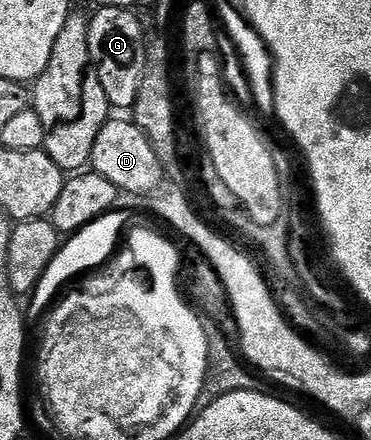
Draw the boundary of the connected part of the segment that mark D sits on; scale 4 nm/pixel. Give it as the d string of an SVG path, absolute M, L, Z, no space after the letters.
M116 117L109 118L95 140L90 165L93 172L102 174L104 178L114 183L119 192L126 191L130 195L140 195L140 197L151 196L161 190L166 179L165 167L158 159L153 145L145 138L145 133L130 119L126 121Z

